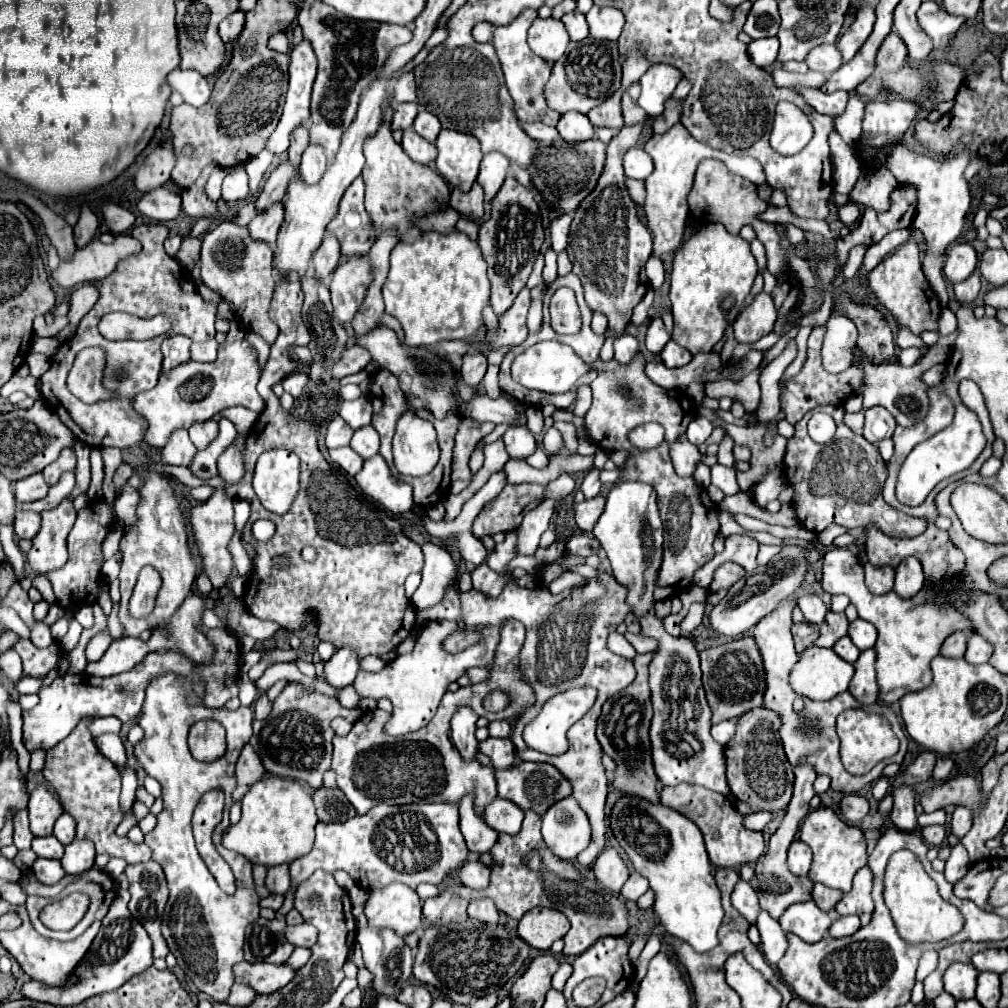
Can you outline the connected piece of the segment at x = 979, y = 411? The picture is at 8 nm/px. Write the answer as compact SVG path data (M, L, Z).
M964 379L960 382L958 391L962 403L966 403L966 407L970 407L970 409L976 411L976 415L978 415L978 419L980 419L980 423L982 423L983 433L987 441L984 450L980 453L980 457L976 459L976 463L974 463L970 469L964 471L964 475L970 475L970 473L980 471L982 463L984 463L988 457L992 456L992 445L996 437L990 422L988 409L986 409L986 405L984 405L984 397L982 397L978 385L972 380Z

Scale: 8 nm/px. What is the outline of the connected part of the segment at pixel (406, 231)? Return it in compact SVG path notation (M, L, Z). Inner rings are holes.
M386 109L386 117L378 133L368 137L364 143L366 165L362 177L366 181L366 211L370 213L374 229L378 233L386 229L396 229L400 233L400 239L408 243L420 235L420 229L410 225L412 215L426 215L430 211L442 209L450 197L450 191L446 181L434 169L430 169L428 165L418 165L416 161L410 161L410 157L406 157L402 145L392 139L390 119L392 111Z

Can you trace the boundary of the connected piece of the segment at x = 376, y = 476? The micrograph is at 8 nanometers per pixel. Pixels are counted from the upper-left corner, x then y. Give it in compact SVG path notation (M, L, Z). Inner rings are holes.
M374 455L364 461L362 471L356 475L358 485L374 501L382 503L390 513L406 513L412 503L412 487L396 479L382 455Z

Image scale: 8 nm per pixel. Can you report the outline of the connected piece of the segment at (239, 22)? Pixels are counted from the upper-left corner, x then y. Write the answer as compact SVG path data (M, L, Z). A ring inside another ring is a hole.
M234 11L226 19L222 19L222 23L220 23L220 37L222 37L222 41L228 43L228 41L236 39L240 35L242 27L244 27L244 13L242 11Z

